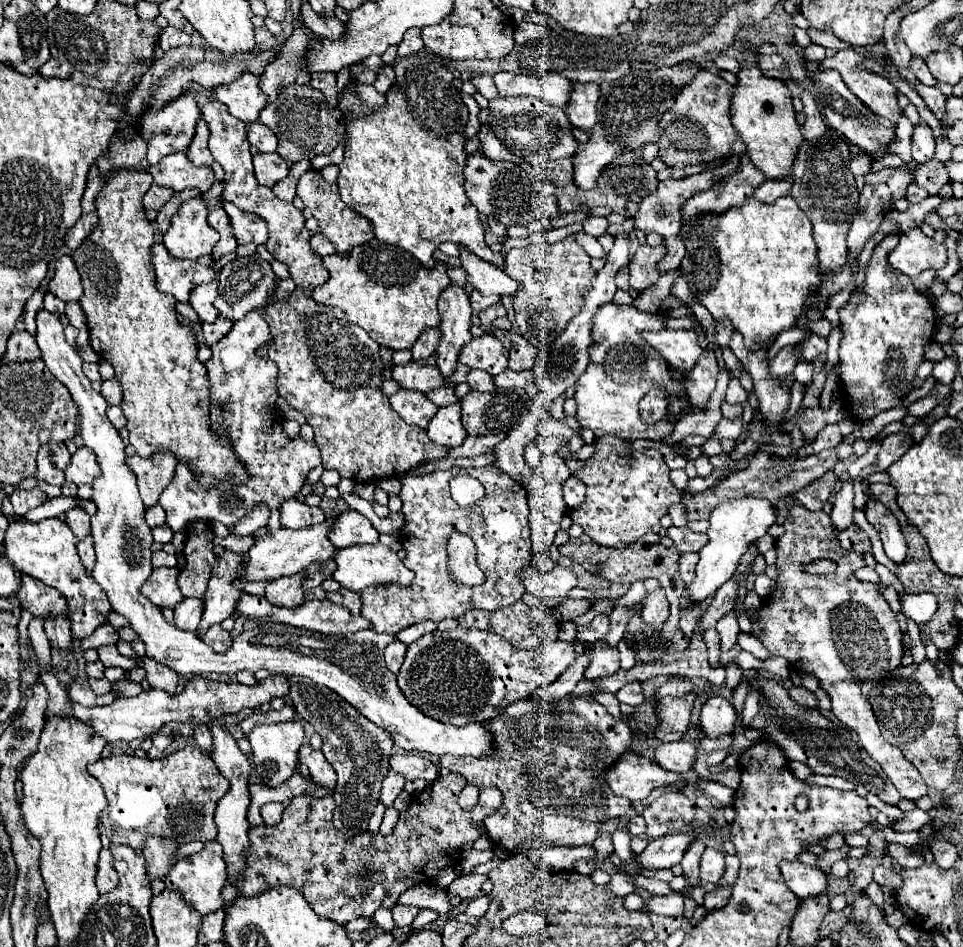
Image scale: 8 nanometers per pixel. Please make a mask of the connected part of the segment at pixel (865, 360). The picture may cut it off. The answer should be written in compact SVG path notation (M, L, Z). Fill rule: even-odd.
M891 232L875 246L869 264L865 266L863 288L855 292L845 306L839 308L841 330L843 330L841 348L839 348L839 362L841 362L839 378L845 392L845 406L859 420L869 420L883 410L901 406L901 398L909 394L909 390L913 390L911 382L915 370L923 362L923 348L927 342L933 340L933 332L935 332L937 320L929 298L919 290L915 290L913 280L909 276L895 272L887 264L887 252L891 252L891 248L895 248L897 242L899 242L899 234Z

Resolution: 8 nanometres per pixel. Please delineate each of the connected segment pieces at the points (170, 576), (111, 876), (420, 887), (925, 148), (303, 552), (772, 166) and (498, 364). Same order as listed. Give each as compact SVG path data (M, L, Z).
M177 566L155 568L147 578L147 584L143 584L143 596L147 596L147 600L151 600L161 610L163 608L173 610L175 604L183 600L183 594L177 584L177 576L179 576Z
M103 848L99 854L99 868L97 868L97 876L95 876L97 890L101 894L111 892L117 886L117 878L119 876L117 876L115 866L113 866L113 856L111 856L109 848Z
M429 882L411 886L409 890L405 890L397 898L397 904L429 908L429 910L435 910L439 916L445 916L451 910L447 896L443 896L443 890L439 886L435 886L435 884L429 884Z
M920 123L913 130L913 160L923 164L933 158L935 152L935 138L931 129L924 123Z
M327 516L327 520L319 526L309 526L305 530L287 530L281 528L277 532L271 532L263 538L259 538L253 548L249 550L249 562L243 564L243 580L277 580L281 576L293 576L301 570L305 570L313 562L327 562L333 558L335 546L331 546L329 532L331 524L335 522L335 516Z
M757 52L747 54L737 74L737 86L731 96L731 124L747 146L751 162L767 176L767 180L785 178L793 170L797 148L801 144L801 126L795 120L791 94L785 82L769 78L761 72Z
M485 334L481 338L473 338L467 346L463 346L458 361L469 368L481 368L491 376L507 370L509 354L503 344L493 336Z

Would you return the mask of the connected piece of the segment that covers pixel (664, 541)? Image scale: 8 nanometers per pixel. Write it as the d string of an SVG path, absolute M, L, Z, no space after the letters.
M647 534L641 540L637 540L635 544L627 546L627 548L603 548L599 544L595 544L589 536L579 536L579 538L571 538L567 544L563 544L559 548L561 556L571 558L573 562L581 564L587 572L603 576L609 582L621 582L621 584L633 584L639 580L647 580L647 578L657 578L661 580L661 587L664 589L670 606L670 616L664 624L662 632L667 639L672 639L677 629L679 629L681 596L685 590L685 582L679 576L679 550L675 548L673 540L669 536L657 536L657 534Z

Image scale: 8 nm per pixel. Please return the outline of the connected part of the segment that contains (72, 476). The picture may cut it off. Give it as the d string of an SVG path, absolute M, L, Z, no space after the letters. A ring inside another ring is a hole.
M81 446L71 456L71 462L65 468L65 478L69 482L75 482L77 486L79 484L91 484L97 474L99 474L99 466L95 462L95 454L87 446Z

